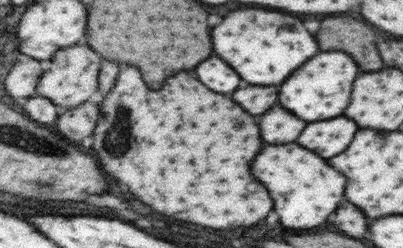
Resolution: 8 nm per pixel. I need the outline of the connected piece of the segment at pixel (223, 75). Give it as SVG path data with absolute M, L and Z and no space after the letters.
M208 57L208 61L196 69L196 77L200 77L200 81L204 81L214 93L230 93L240 85L238 75L218 57Z

